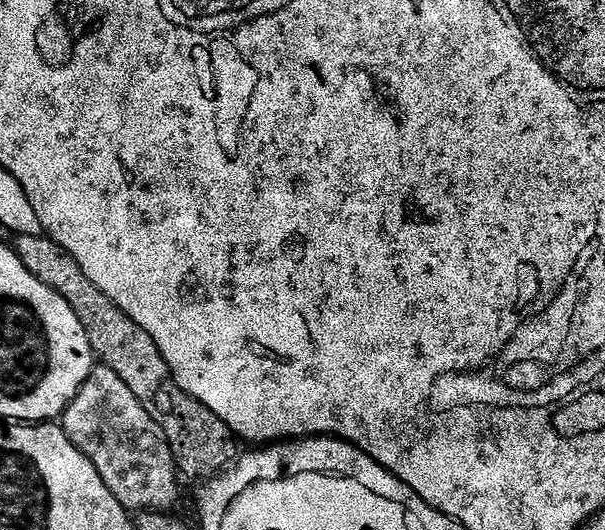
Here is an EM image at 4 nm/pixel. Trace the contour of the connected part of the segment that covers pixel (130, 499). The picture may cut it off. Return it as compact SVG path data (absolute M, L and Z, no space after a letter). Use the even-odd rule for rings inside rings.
M103 364L97 365L90 372L86 384L74 396L62 415L64 435L91 460L94 468L102 476L106 488L114 492L118 504L122 504L129 512L163 511L172 512L176 509L176 501L180 498L181 475L178 473L176 458L171 446L163 435L162 429L150 418L148 412L139 403L136 392L127 387L126 381Z

